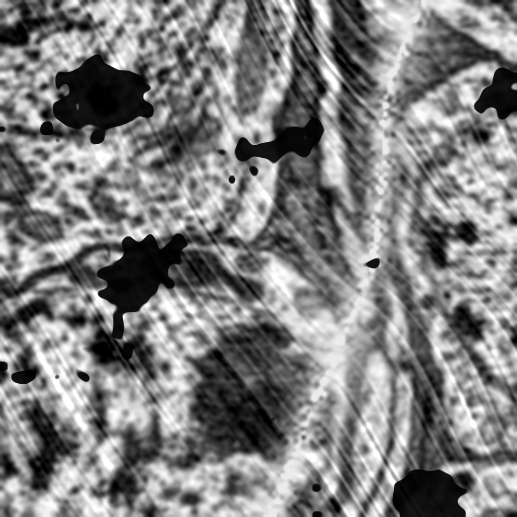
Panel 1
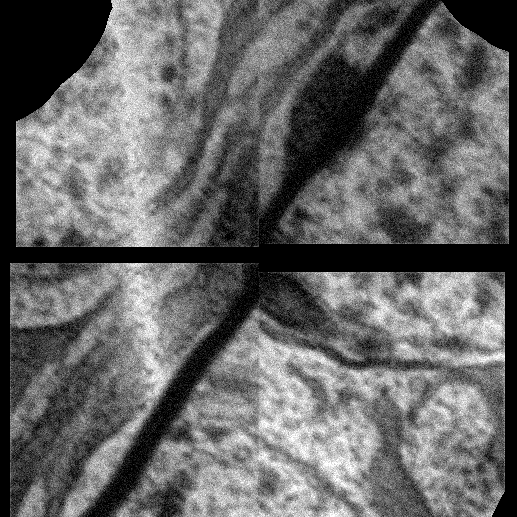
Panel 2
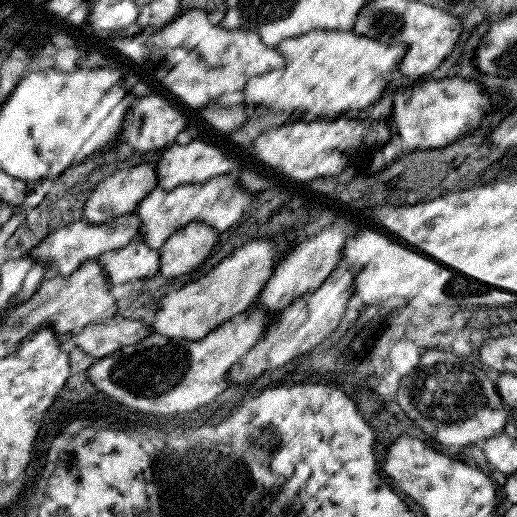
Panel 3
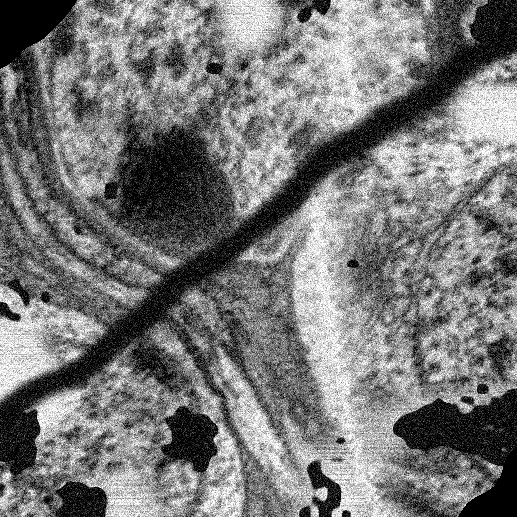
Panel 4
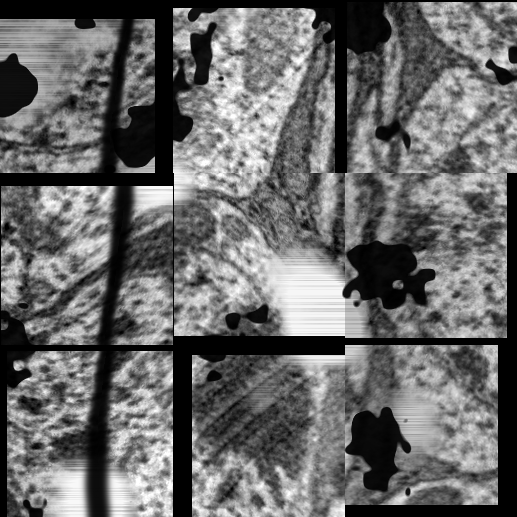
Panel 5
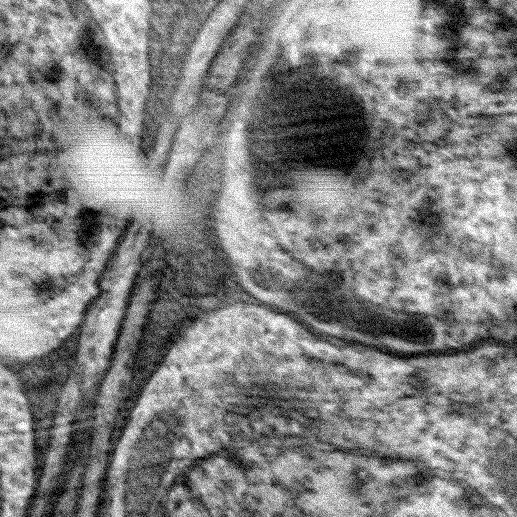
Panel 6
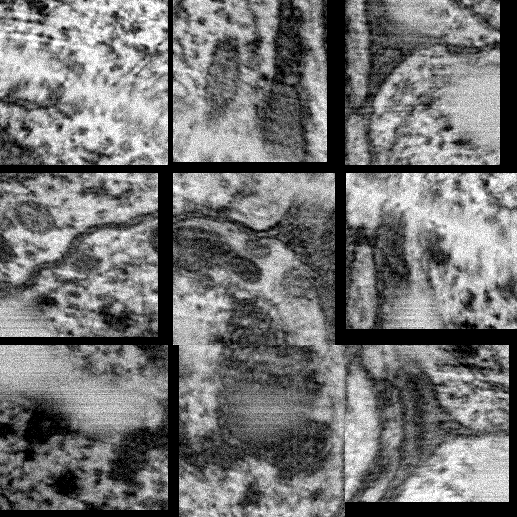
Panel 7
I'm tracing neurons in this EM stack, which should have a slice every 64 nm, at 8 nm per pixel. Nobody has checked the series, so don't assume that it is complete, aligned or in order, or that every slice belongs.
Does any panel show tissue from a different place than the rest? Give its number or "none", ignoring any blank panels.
3

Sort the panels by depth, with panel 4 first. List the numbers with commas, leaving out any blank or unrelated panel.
4, 6, 5, 2, 1, 7

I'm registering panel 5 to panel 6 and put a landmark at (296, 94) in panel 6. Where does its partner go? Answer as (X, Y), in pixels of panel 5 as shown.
(270, 436)

